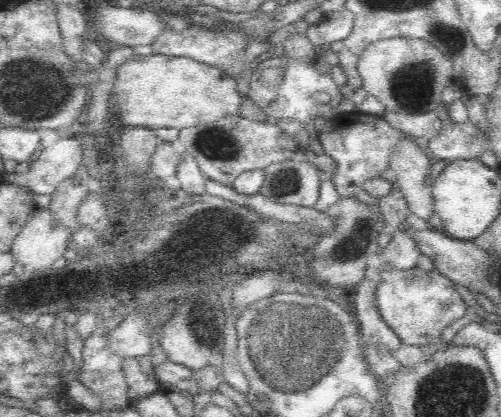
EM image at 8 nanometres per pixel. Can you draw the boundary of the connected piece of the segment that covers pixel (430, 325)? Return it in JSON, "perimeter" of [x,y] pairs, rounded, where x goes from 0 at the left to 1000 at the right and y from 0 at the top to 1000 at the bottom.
{"perimeter":[[[874,645],[842,647],[760,647],[760,674],[752,681],[752,731],[760,760],[770,777],[790,796],[798,815],[816,830],[842,830],[846,825],[872,825],[880,818],[880,801],[894,777],[926,758],[936,736],[912,695],[912,683],[902,669],[878,657]]]}

